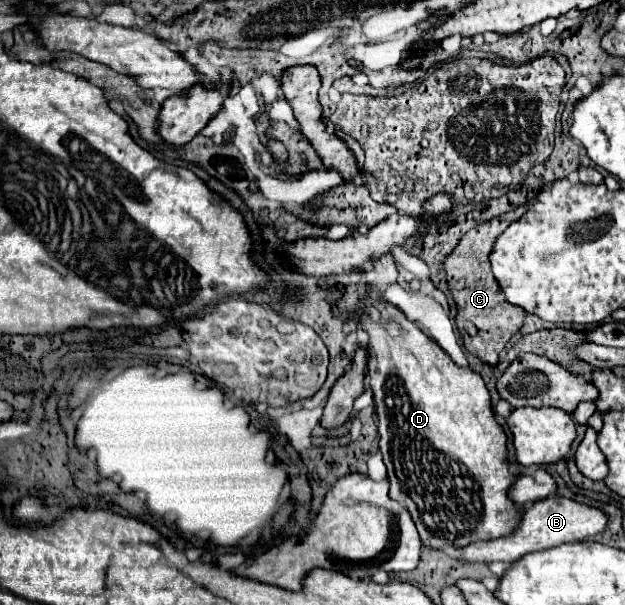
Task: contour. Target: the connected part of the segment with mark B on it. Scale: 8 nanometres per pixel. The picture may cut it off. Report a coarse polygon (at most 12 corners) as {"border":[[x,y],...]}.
{"border":[[548,496],[514,534],[468,544],[466,562],[516,562],[582,542],[608,526],[604,510]]}

